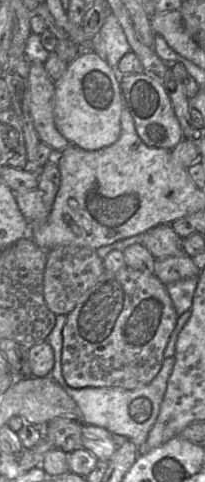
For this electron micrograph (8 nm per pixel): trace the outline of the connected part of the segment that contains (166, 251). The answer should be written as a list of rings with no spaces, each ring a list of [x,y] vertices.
[[[160,224],[144,232],[142,244],[155,259],[175,256],[183,252],[182,238],[170,224]]]

